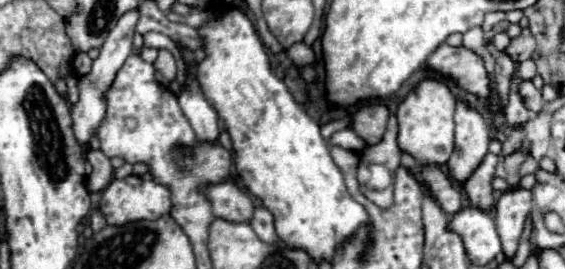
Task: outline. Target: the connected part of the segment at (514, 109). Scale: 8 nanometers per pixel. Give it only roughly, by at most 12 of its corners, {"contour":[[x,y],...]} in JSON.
{"contour":[[520,77],[510,81],[506,121],[520,127],[532,119],[518,93]]}

